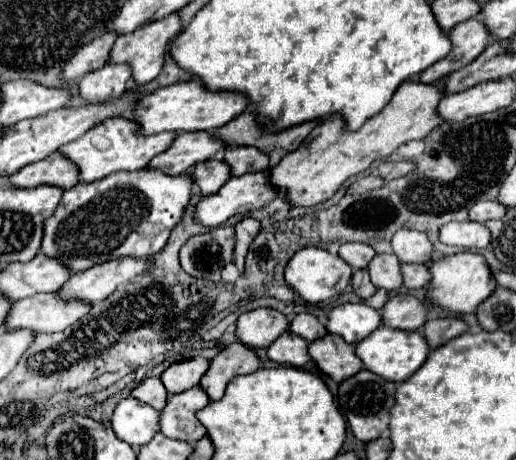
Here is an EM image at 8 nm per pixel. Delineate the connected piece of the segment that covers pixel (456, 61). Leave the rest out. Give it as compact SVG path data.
M470 18L450 30L450 40L452 40L450 54L444 60L438 60L436 64L432 64L428 70L424 70L420 74L422 82L428 82L428 84L440 82L448 74L468 66L488 46L490 32L484 22L480 22L478 18Z

